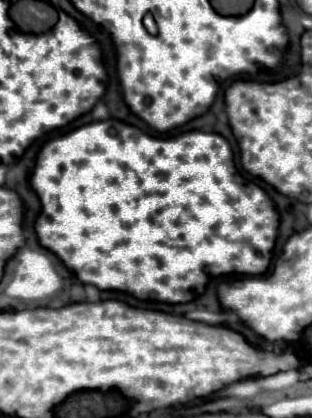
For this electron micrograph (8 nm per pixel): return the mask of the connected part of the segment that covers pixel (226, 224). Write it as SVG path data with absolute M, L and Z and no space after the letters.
M107 119L107 121L95 121L89 125L83 125L81 129L75 129L67 135L55 137L47 141L47 145L37 155L37 165L31 179L33 189L37 191L43 211L37 217L35 231L39 237L39 243L53 251L67 269L75 273L75 277L81 283L91 283L99 287L101 291L125 291L135 295L137 299L145 301L163 301L163 303L189 303L195 297L199 297L205 291L205 285L211 277L229 275L229 273L243 273L243 275L263 275L273 257L273 247L277 241L279 231L279 213L275 209L275 203L269 199L269 195L255 183L243 183L243 179L237 175L233 153L225 137L219 133L203 133L203 131L187 131L177 137L153 137L143 133L141 129L127 125L119 119Z

